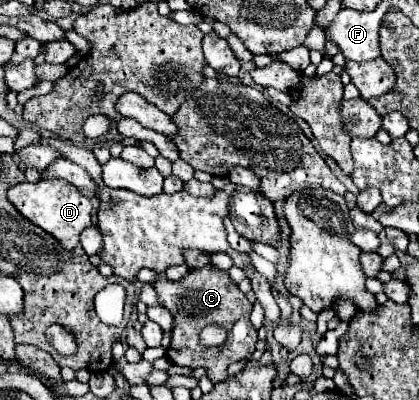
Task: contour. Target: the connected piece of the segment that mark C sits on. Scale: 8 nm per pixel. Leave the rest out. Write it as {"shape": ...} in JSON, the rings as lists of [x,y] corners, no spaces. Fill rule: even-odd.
{"shape":[[[208,264],[204,268],[190,270],[184,278],[176,282],[160,278],[152,286],[156,290],[158,304],[164,306],[174,316],[172,342],[166,354],[172,364],[178,364],[184,368],[206,368],[208,378],[212,382],[222,382],[226,380],[228,366],[232,362],[240,362],[246,358],[246,354],[254,352],[254,344],[258,336],[256,336],[256,328],[250,322],[252,304],[240,292],[240,288],[230,280],[228,272],[222,272],[216,266]],[[210,322],[216,322],[228,328],[230,344],[226,348],[206,348],[200,344],[200,330]]]}

